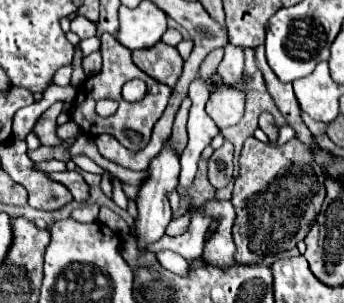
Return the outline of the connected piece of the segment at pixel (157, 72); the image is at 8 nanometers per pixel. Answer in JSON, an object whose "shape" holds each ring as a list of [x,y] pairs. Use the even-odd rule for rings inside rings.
{"shape":[[[158,41],[150,49],[132,51],[132,61],[138,69],[148,73],[152,79],[166,83],[170,87],[178,83],[182,75],[182,67],[184,67],[184,59],[180,57],[178,49],[162,41]]]}

